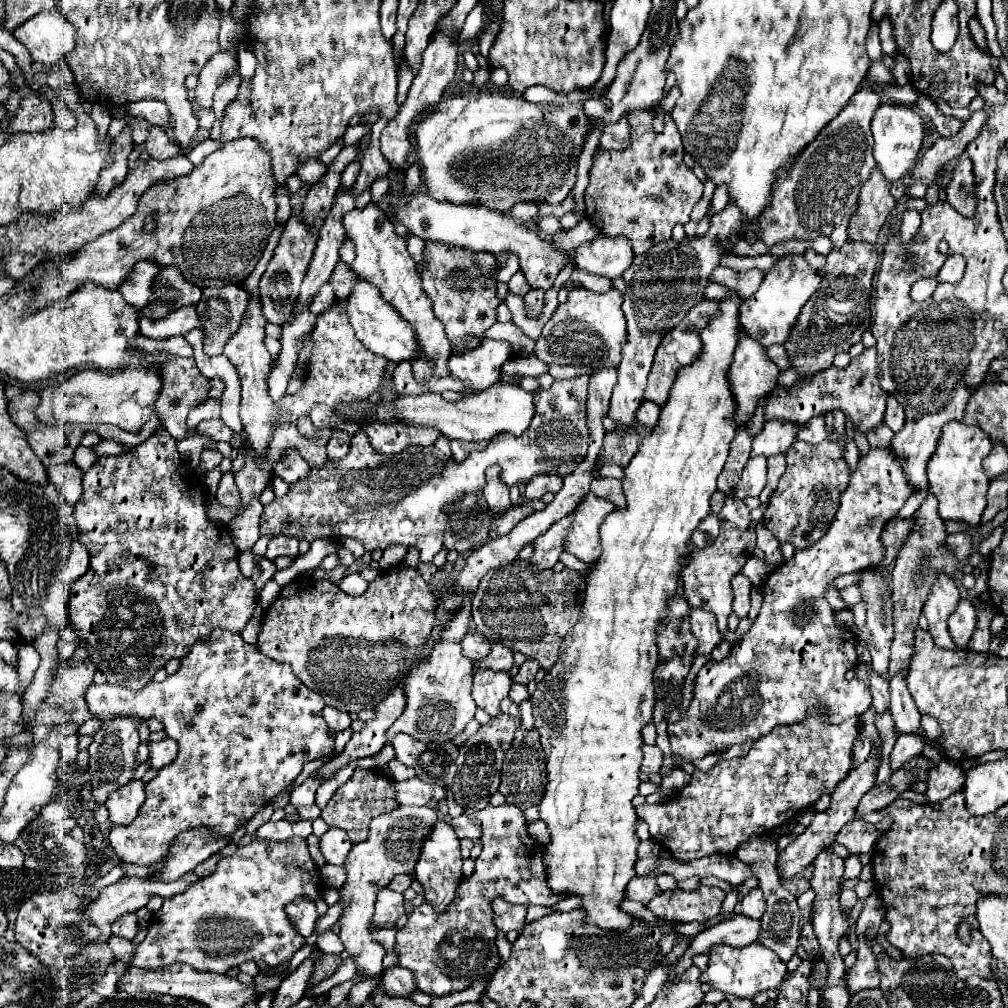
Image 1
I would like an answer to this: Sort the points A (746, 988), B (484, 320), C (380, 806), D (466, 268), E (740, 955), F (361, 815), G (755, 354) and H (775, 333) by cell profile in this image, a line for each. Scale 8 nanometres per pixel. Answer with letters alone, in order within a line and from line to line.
A E
B D
C F
G
H

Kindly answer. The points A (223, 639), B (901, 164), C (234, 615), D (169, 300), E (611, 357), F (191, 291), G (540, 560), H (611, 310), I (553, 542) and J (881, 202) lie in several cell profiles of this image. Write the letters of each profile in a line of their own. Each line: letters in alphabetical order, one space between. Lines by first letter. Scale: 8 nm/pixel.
A
B
C
D F
E H
G I
J

